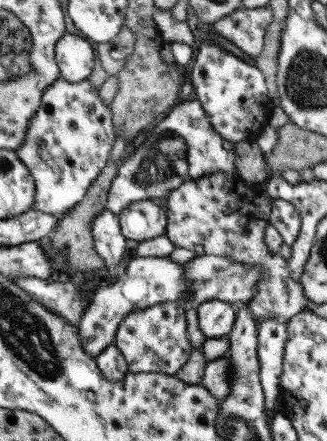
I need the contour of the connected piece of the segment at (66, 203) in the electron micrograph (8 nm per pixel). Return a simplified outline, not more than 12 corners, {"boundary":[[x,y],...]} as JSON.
{"boundary":[[89,80],[44,92],[19,158],[34,208],[62,217],[113,157]]}

